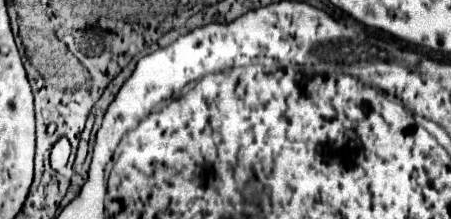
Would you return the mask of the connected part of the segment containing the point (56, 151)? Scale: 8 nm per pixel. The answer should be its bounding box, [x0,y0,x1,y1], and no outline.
[50,138,70,170]

